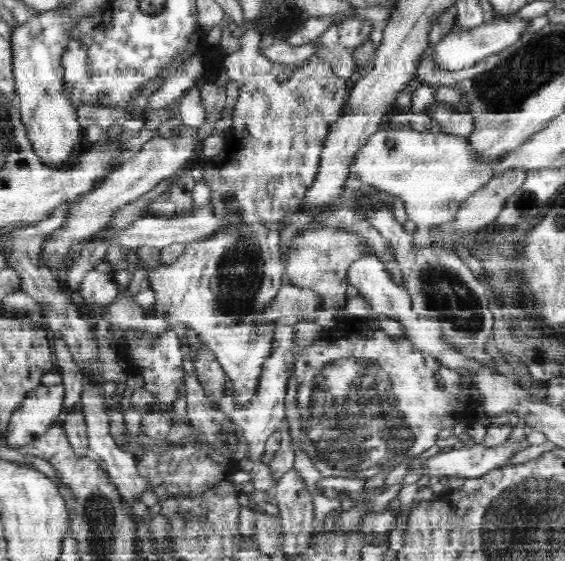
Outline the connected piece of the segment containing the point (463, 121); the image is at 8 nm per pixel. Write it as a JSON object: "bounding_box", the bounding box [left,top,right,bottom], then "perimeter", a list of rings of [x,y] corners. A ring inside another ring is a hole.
{"bounding_box":[426,101,473,140],"perimeter":[[[435,101],[430,104],[426,113],[434,120],[441,132],[462,136],[467,140],[473,130],[471,113],[452,110],[450,107]]]}

